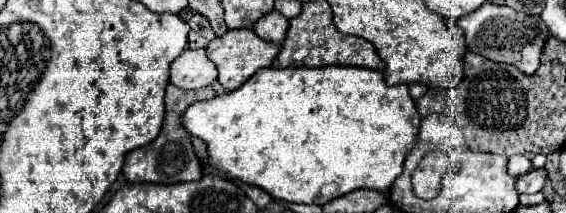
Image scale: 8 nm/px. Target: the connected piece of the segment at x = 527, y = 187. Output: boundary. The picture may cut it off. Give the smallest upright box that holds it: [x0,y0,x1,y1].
[518,169,546,193]

